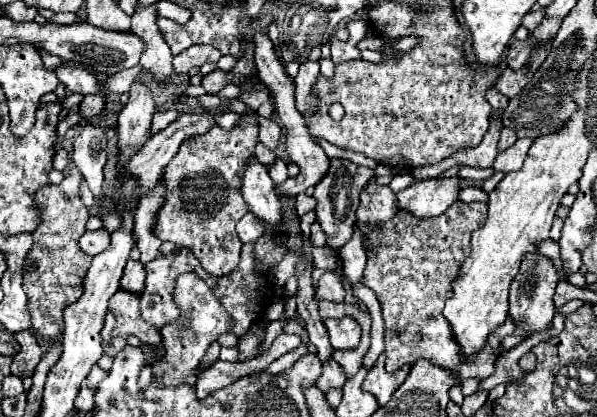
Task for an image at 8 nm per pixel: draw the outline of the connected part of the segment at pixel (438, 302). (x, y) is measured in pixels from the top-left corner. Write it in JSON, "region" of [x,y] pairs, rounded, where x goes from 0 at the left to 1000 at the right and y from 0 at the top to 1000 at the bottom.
{"region":[[[762,484],[762,494],[755,494],[755,504],[745,504],[739,518],[729,518],[729,523],[695,523],[688,508],[668,504],[662,513],[662,523],[655,532],[648,532],[648,542],[642,542],[642,552],[625,561],[625,571],[621,571],[625,604],[615,609],[618,624],[611,638],[608,681],[618,686],[638,719],[638,743],[642,743],[642,767],[645,767],[645,849],[648,849],[645,882],[652,892],[658,892],[678,873],[695,873],[702,859],[722,863],[725,873],[759,892],[772,916],[786,911],[786,906],[812,911],[829,892],[829,873],[839,859],[839,839],[843,839],[843,811],[849,801],[859,801],[863,767],[853,758],[816,811],[816,820],[796,849],[796,859],[782,859],[772,839],[772,825],[759,806],[755,777],[742,758],[745,719],[755,715],[755,705],[759,705],[759,671],[765,667],[765,657],[789,600],[789,590],[786,590],[789,556],[799,552],[812,532],[812,518],[816,518],[812,484],[789,484],[789,489]]]}

